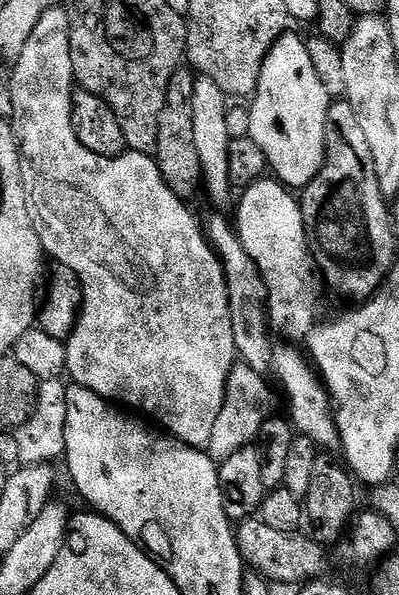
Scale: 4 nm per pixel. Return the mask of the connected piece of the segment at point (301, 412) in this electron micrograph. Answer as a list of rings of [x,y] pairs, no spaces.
[[[278,344],[273,350],[271,373],[272,376],[277,376],[277,381],[281,384],[286,399],[289,400],[288,420],[300,436],[311,439],[322,450],[336,450],[341,436],[337,430],[337,418],[325,382],[319,376],[312,360],[296,344],[281,344]]]

